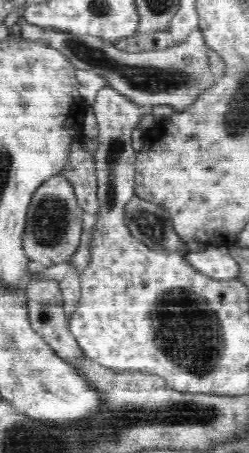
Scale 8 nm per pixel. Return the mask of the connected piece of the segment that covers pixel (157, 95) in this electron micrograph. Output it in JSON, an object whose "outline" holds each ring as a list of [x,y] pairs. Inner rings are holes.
{"outline":[[[26,23],[21,27],[21,36],[29,40],[47,43],[64,52],[78,70],[87,70],[99,74],[111,82],[111,87],[128,95],[132,100],[146,106],[172,106],[177,112],[188,111],[207,89],[211,89],[218,78],[212,71],[209,54],[212,48],[207,46],[203,28],[197,26],[182,41],[171,41],[165,49],[127,52],[116,47],[116,42],[88,34],[69,34],[69,32],[45,29]]]}

